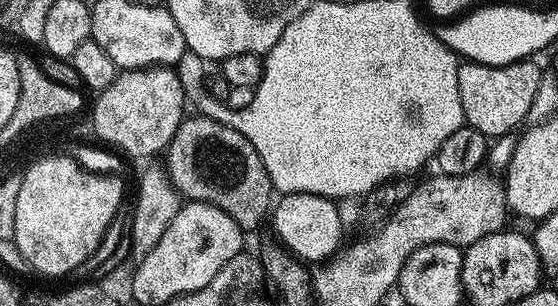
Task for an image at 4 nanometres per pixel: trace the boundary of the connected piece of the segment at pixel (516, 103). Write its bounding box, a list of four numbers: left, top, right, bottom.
[457,60,541,140]

